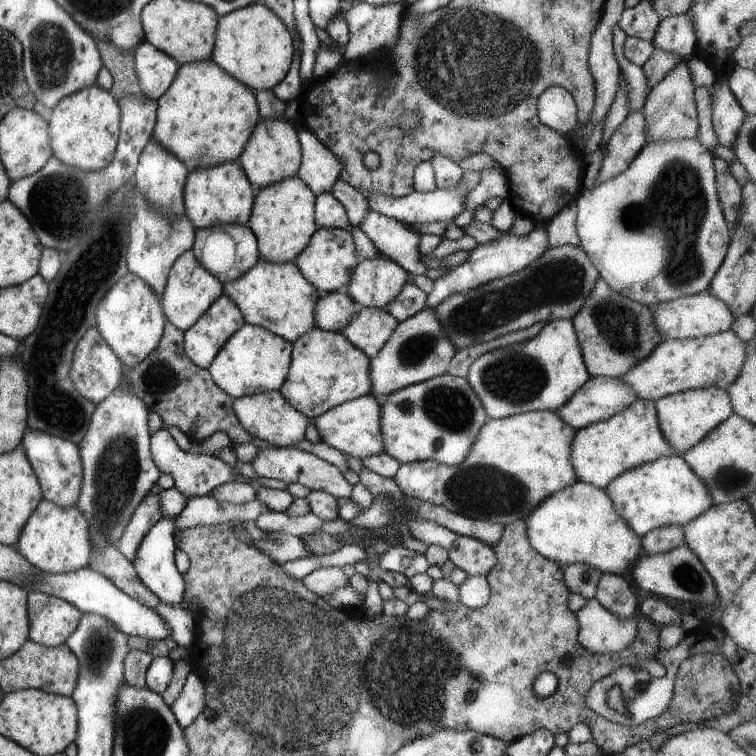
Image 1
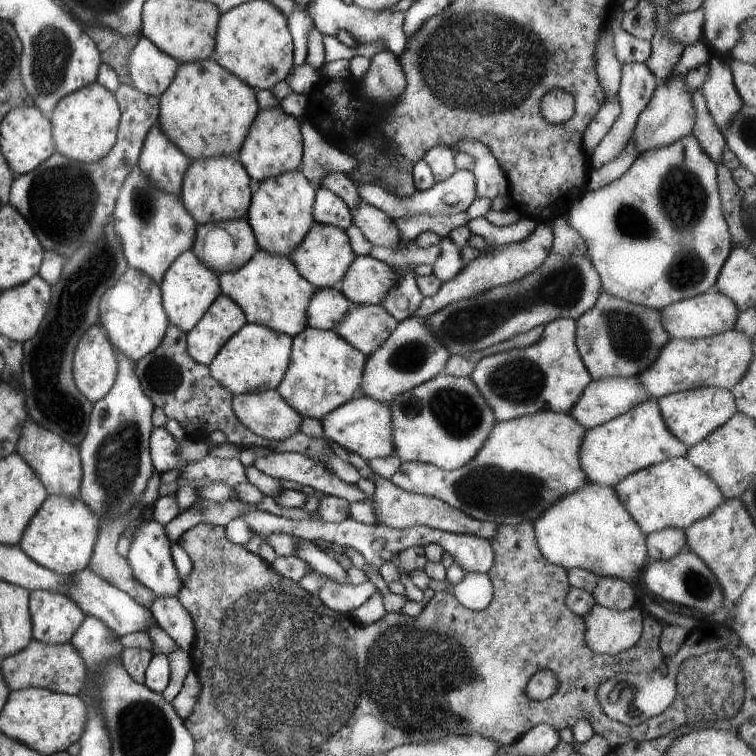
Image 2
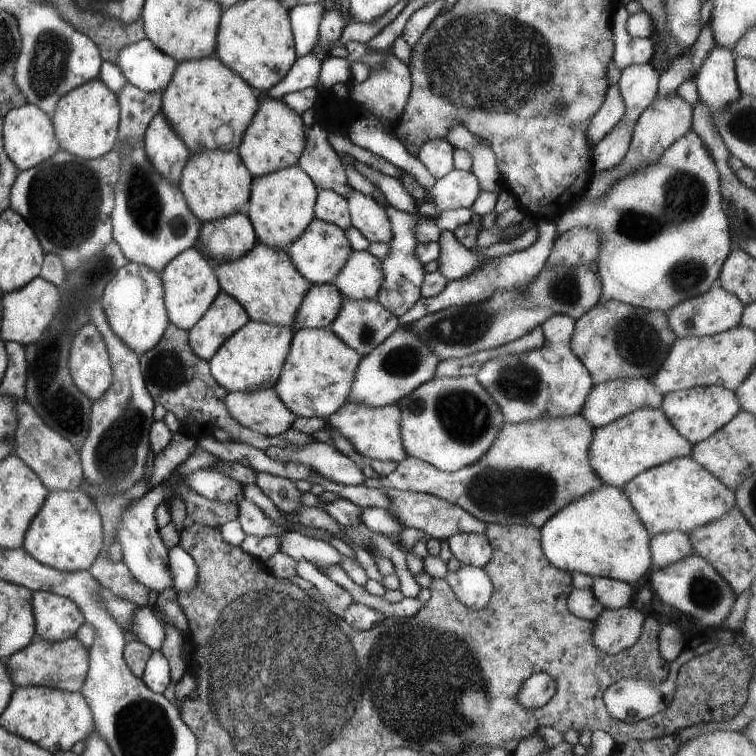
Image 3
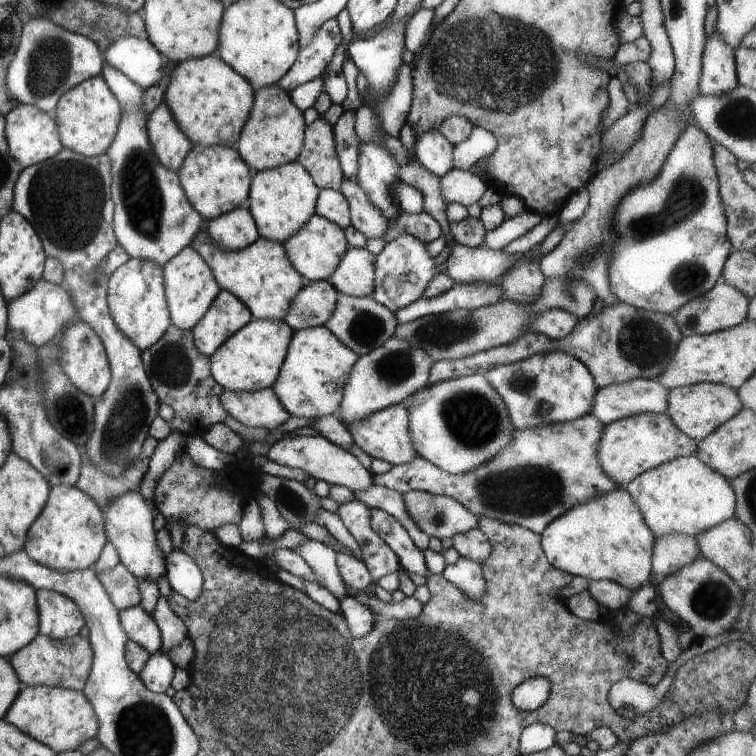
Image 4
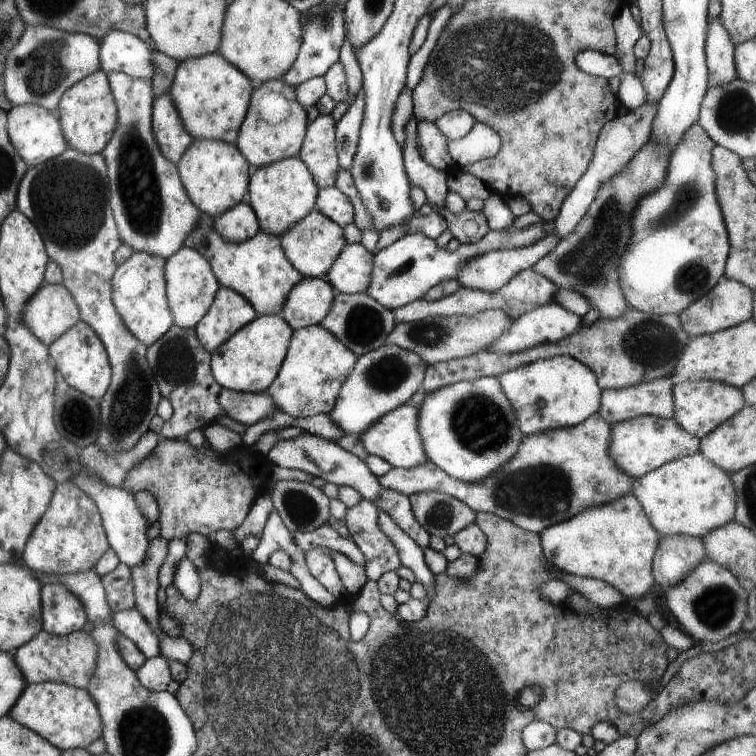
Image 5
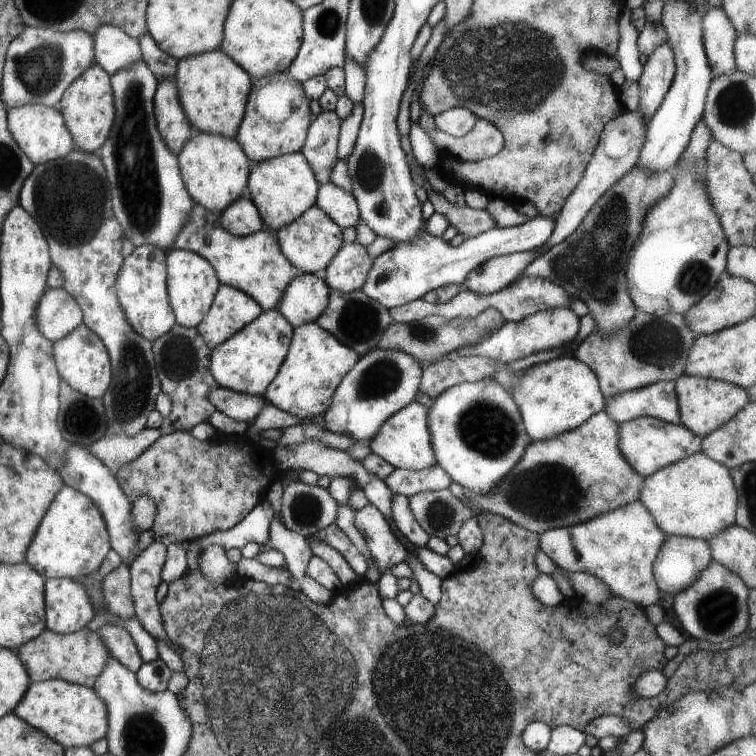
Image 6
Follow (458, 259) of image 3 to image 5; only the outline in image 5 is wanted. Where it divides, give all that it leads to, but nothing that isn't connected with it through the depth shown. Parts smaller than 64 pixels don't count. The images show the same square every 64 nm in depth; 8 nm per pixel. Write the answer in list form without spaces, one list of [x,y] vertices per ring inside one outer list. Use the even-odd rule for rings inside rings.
[[[411,114],[404,125],[406,142],[402,149],[402,156],[405,171],[410,184],[420,188],[425,193],[426,203],[432,208],[432,212],[443,217],[439,208],[444,207],[445,194],[448,192],[446,186],[447,172],[431,167],[420,157],[417,148],[415,148],[417,124],[418,121]],[[547,234],[544,238],[541,238],[535,244],[522,247],[519,249],[502,249],[492,252],[487,252],[482,256],[477,256],[472,260],[469,260],[457,276],[459,285],[464,288],[472,290],[481,290],[484,292],[492,292],[505,285],[507,280],[510,280],[518,271],[530,268],[537,260],[540,260],[545,254],[548,254],[558,240],[553,234]]]

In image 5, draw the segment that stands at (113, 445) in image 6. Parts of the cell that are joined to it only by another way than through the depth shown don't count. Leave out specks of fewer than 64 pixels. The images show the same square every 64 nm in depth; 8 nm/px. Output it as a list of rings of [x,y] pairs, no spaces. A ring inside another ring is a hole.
[[[147,430],[129,449],[103,451],[96,443],[92,443],[79,450],[79,463],[82,463],[87,469],[97,471],[100,479],[107,485],[120,487],[129,468],[149,455],[158,440],[157,433]]]

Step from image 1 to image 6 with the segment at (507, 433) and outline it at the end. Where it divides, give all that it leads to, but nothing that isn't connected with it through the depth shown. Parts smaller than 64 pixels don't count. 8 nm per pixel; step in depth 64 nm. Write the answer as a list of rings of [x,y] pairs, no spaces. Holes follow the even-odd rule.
[[[602,409],[586,422],[541,441],[532,441],[512,470],[494,487],[489,495],[475,495],[463,489],[466,497],[484,512],[501,516],[516,526],[533,533],[546,529],[574,526],[588,522],[602,513],[638,500],[644,478],[625,461],[618,450],[618,423]],[[438,466],[423,468],[419,471],[394,468],[385,479],[385,485],[392,495],[409,497],[421,491],[448,489],[450,477]]]

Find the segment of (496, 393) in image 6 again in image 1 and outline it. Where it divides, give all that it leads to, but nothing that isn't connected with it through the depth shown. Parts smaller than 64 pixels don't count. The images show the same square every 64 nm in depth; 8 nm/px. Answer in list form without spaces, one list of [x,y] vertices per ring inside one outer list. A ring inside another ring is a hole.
[[[445,373],[385,396],[380,400],[380,410],[383,452],[400,464],[432,461],[449,467],[458,466],[489,420],[468,380]]]

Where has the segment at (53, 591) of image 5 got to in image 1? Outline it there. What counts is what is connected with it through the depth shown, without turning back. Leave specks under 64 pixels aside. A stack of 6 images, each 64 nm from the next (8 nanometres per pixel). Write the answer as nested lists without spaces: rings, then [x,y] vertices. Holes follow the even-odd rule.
[[[32,591],[27,596],[28,640],[45,647],[55,647],[77,629],[82,613],[58,597]]]

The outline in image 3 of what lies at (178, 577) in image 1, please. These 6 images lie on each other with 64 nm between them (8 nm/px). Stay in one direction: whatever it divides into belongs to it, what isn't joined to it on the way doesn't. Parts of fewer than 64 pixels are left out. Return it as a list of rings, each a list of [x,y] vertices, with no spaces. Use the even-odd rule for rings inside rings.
[[[167,480],[161,482],[153,489],[146,491],[141,498],[133,500],[120,515],[120,523],[114,528],[114,542],[121,547],[123,557],[121,561],[130,571],[130,574],[143,587],[155,590],[157,593],[162,592],[168,587],[172,588],[171,578],[167,567],[168,551],[163,547],[162,541],[159,539],[154,520],[154,511],[163,500],[169,500],[170,495],[174,491],[174,485]]]

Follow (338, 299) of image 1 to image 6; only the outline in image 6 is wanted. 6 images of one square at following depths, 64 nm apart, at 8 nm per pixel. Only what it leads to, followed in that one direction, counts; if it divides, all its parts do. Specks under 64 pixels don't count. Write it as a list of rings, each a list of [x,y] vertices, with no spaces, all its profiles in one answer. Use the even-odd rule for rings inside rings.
[[[298,273],[286,286],[276,309],[291,327],[312,322],[325,309],[331,290],[313,273]]]

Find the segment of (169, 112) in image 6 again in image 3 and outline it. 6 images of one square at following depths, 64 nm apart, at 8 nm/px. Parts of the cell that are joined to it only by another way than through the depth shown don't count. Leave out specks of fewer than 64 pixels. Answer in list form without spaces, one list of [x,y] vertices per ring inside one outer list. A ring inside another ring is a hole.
[[[161,110],[147,124],[142,140],[146,158],[153,164],[153,169],[171,183],[178,183],[190,153]]]

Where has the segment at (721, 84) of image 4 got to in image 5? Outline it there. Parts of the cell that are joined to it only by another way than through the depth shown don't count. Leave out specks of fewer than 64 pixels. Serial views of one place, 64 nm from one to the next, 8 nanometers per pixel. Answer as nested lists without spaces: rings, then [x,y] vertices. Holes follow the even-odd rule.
[[[719,16],[707,19],[704,43],[708,88],[735,78],[734,45]]]

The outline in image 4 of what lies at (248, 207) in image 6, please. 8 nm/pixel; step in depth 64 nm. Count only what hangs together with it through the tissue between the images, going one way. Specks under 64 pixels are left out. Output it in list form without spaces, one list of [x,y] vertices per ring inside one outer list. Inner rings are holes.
[[[240,206],[207,222],[208,234],[223,249],[243,249],[258,238],[254,219]]]

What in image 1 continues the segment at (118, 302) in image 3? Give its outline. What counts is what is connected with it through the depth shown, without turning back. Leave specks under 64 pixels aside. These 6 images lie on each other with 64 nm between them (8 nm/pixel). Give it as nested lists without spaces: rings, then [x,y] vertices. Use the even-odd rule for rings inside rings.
[[[129,272],[106,291],[96,307],[95,327],[123,368],[138,364],[157,347],[165,322],[158,295]]]

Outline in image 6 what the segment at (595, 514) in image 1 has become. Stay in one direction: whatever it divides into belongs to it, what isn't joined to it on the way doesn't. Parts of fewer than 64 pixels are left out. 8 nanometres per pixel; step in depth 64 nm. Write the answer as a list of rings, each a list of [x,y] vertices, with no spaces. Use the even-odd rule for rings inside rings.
[[[637,500],[626,503],[609,513],[599,514],[588,522],[578,523],[574,526],[546,529],[538,534],[538,548],[551,559],[557,568],[565,570],[567,573],[581,572],[593,576],[603,582],[612,597],[618,597],[645,608],[656,605],[660,599],[658,587],[652,576],[652,567],[659,548],[665,540],[666,535],[658,529],[651,514]]]

